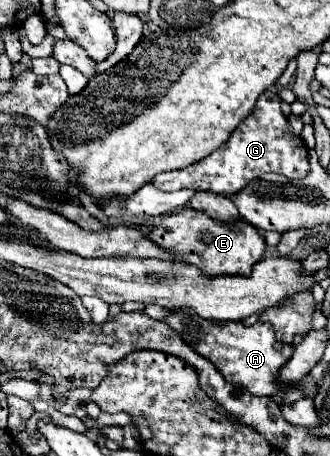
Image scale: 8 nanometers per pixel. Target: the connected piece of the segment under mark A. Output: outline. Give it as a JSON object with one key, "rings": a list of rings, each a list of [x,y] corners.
{"rings":[[[169,310],[165,324],[169,324],[181,338],[193,346],[201,356],[215,364],[225,380],[245,386],[253,396],[275,396],[281,388],[275,384],[279,368],[291,358],[293,346],[287,346],[287,354],[275,348],[275,330],[265,322],[255,322],[245,326],[243,322],[213,322],[201,318],[193,310]]]}

